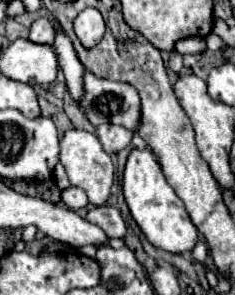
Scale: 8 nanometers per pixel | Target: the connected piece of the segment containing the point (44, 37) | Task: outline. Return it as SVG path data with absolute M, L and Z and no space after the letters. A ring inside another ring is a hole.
M39 17L33 25L31 25L31 33L29 39L35 43L53 43L55 41L55 25L53 19L49 17Z

